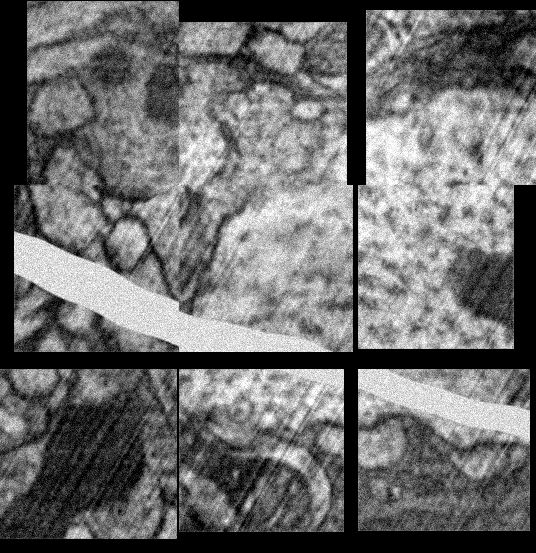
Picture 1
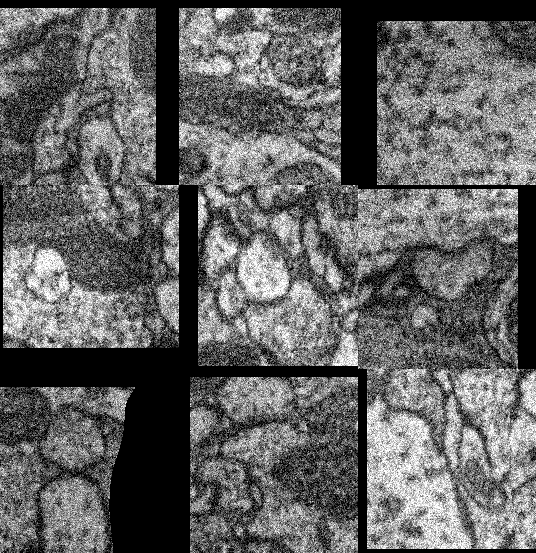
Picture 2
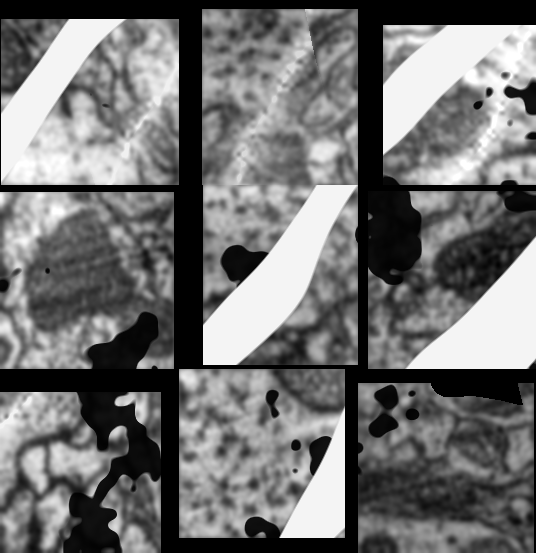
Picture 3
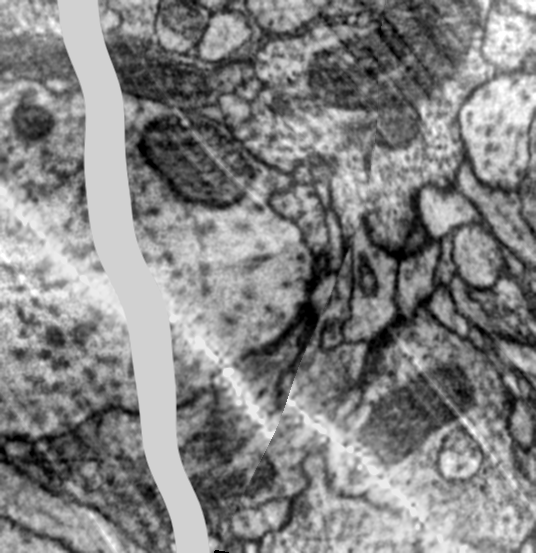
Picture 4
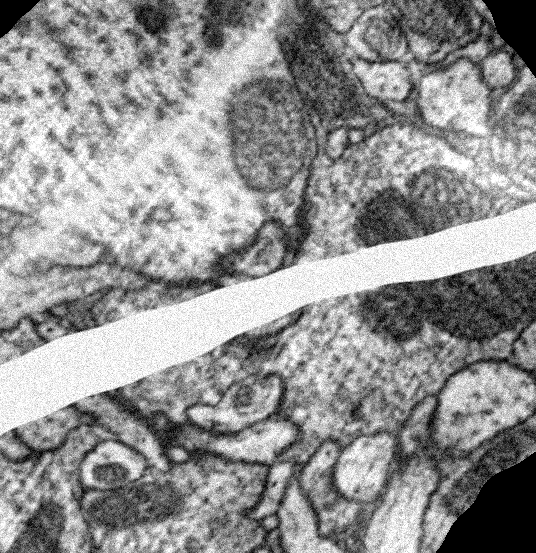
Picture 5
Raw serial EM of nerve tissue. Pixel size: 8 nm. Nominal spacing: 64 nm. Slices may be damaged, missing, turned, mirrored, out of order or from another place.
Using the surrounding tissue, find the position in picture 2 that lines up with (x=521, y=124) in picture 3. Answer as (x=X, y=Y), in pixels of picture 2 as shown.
(x=75, y=446)

